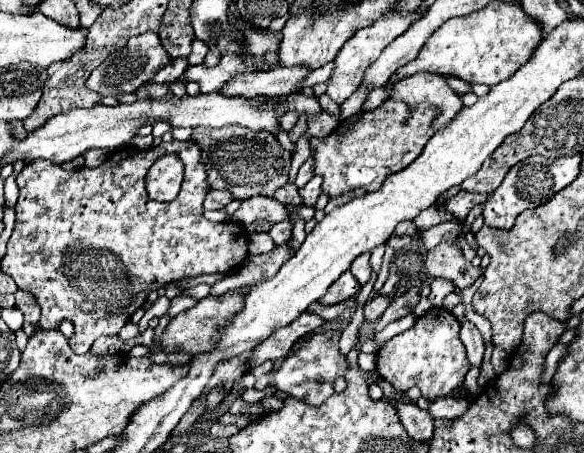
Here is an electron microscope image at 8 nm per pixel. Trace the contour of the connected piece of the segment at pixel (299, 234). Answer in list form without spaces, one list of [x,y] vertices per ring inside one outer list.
[[[293,204],[286,205],[286,209],[289,213],[289,217],[294,222],[294,226],[296,226],[294,227],[294,230],[293,230],[292,239],[290,241],[290,247],[292,250],[297,251],[307,236],[304,229],[305,221],[301,220],[301,218],[299,218],[295,214],[295,205]]]

